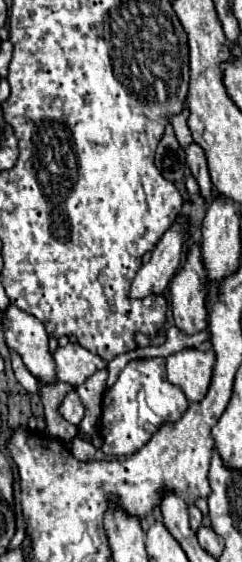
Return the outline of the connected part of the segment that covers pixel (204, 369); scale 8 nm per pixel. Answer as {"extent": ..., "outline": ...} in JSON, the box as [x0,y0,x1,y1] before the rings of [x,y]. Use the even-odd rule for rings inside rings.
{"extent":[167,348,213,402],"outline":[[[185,348],[167,356],[167,378],[185,392],[189,402],[201,402],[207,394],[213,366],[213,350],[201,352],[197,348]]]}

